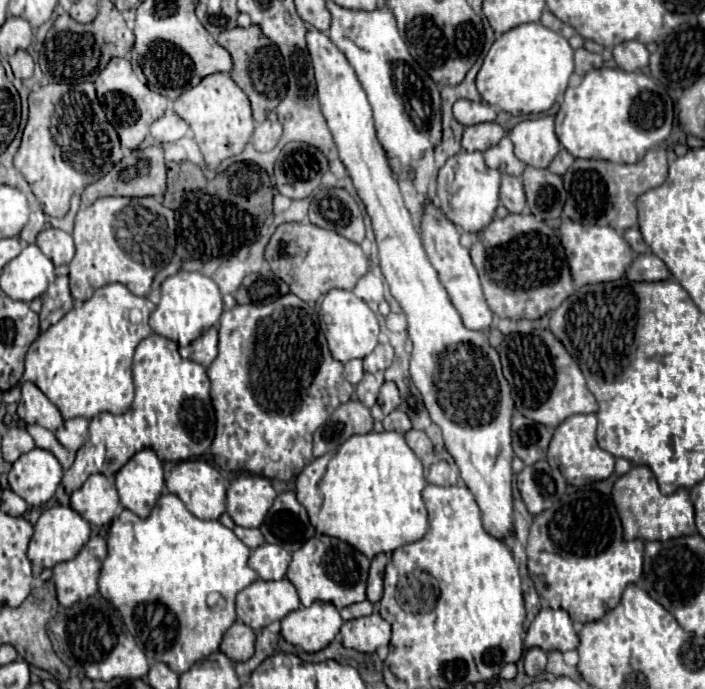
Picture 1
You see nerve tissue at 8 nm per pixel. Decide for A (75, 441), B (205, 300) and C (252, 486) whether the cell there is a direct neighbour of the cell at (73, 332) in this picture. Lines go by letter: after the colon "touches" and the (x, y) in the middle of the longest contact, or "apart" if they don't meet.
A: touches (76, 416)
B: touches (153, 310)
C: apart

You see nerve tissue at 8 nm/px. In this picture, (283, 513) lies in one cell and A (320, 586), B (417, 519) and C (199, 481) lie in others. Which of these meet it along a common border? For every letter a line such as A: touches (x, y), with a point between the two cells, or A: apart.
A: touches (303, 544)
B: touches (305, 509)
C: apart

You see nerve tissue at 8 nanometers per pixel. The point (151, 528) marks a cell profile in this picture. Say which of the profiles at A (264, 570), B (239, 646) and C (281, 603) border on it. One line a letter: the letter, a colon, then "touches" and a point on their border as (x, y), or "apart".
A: touches (251, 567)
B: touches (224, 633)
C: touches (236, 597)

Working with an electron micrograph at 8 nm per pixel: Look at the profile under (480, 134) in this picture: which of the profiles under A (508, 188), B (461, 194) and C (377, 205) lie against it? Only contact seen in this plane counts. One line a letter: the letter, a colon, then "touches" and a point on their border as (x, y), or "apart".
A: apart
B: touches (472, 150)
C: apart

